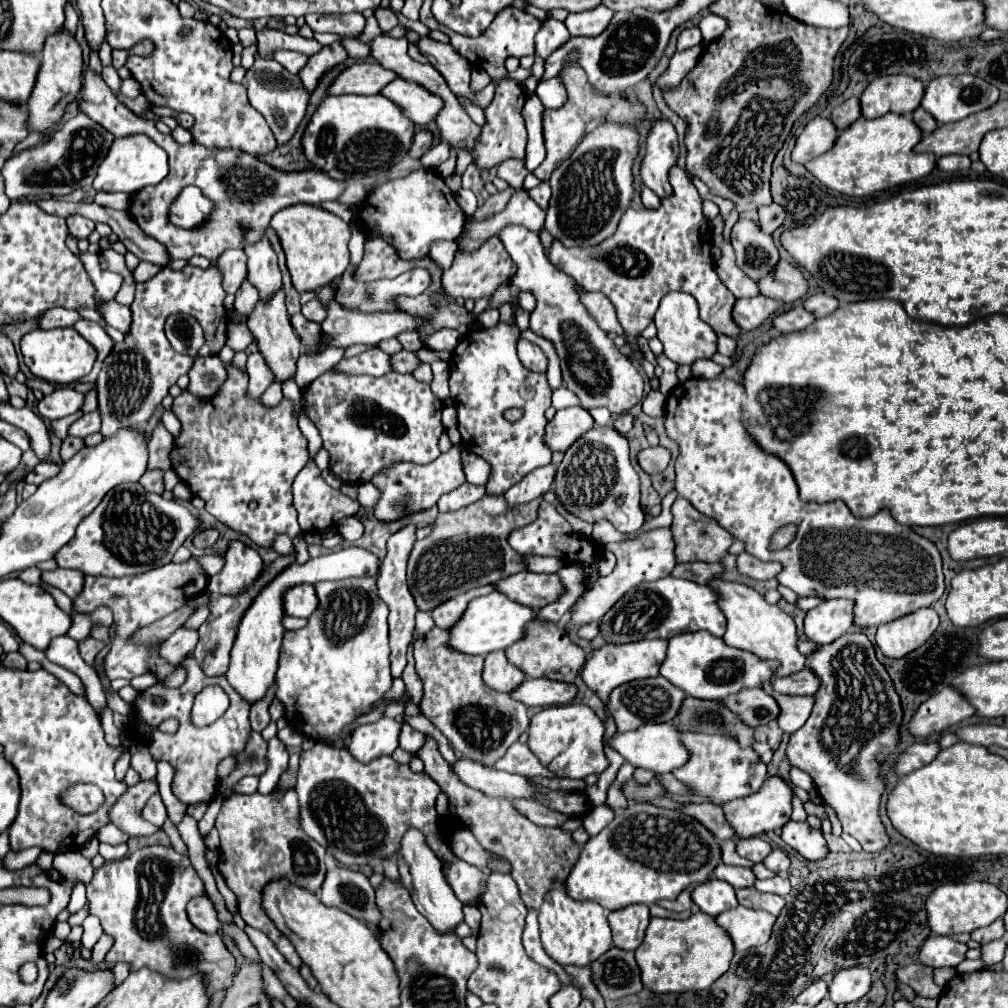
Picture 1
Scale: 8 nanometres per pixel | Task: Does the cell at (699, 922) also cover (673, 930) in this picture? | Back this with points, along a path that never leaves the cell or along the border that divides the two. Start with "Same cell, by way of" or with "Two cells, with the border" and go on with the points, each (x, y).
Same cell, by way of (690, 925)

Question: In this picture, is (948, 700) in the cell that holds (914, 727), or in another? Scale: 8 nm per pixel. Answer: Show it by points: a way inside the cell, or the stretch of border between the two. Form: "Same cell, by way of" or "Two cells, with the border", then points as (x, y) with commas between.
Same cell, by way of (941, 714)

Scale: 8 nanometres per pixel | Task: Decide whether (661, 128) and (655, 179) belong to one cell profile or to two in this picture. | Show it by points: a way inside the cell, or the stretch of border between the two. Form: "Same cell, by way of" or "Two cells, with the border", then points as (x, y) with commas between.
Same cell, by way of (656, 151)

